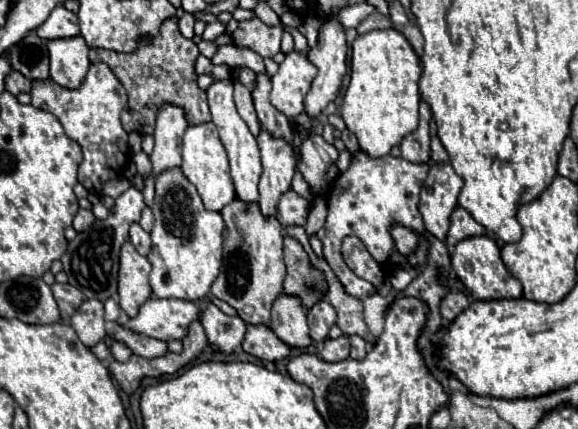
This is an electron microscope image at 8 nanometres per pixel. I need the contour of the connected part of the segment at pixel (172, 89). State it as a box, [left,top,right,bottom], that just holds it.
[90,17,210,135]

